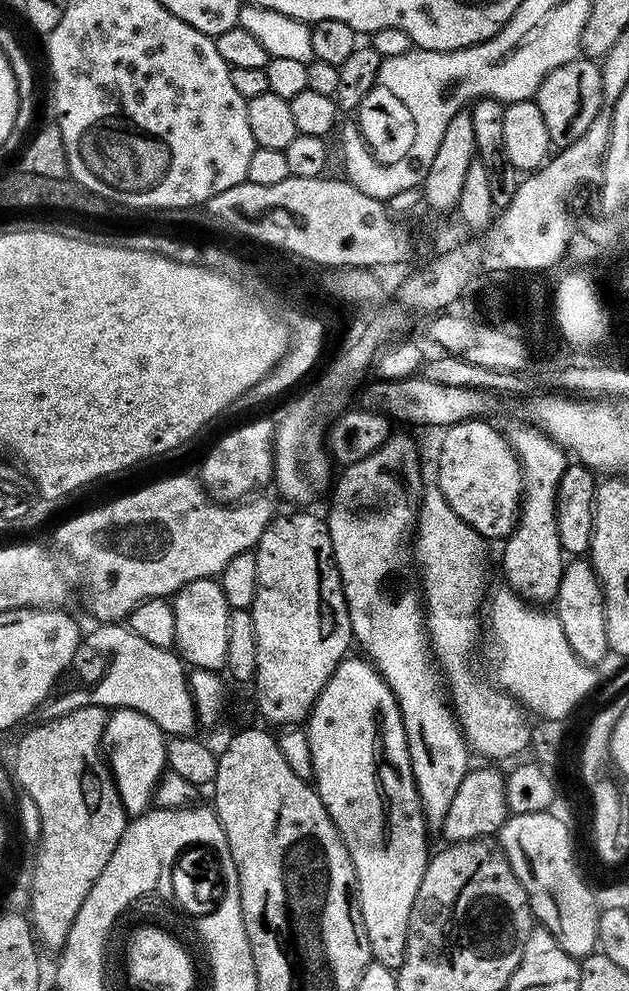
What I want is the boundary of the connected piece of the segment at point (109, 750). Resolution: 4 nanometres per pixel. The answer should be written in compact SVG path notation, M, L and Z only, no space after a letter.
M117 708L104 721L102 752L112 773L124 811L135 818L149 811L156 785L166 772L166 733L153 720L133 708Z

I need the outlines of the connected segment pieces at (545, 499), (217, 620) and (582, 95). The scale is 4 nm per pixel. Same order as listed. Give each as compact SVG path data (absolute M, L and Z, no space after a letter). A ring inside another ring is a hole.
M524 426L524 429L514 436L516 455L520 458L520 466L524 474L524 494L520 510L516 518L516 527L512 529L512 535L503 541L504 547L504 572L508 575L507 587L528 602L534 600L555 601L558 594L560 579L564 573L566 553L560 535L558 534L558 514L556 503L558 502L558 486L562 480L562 474L568 469L570 463L569 453L563 450L550 437L543 432Z
M215 579L195 580L171 597L172 620L176 623L175 651L192 668L219 669L226 661L226 642L230 626L227 596Z
M577 58L558 66L544 76L544 81L538 86L534 99L538 110L542 110L542 118L546 122L546 130L553 145L557 149L570 146L570 142L586 134L590 122L594 122L596 115L605 107L600 64L592 58Z

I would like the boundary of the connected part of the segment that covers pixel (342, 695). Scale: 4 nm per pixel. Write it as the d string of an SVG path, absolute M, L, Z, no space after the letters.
M341 662L336 667L306 717L306 731L312 759L311 779L316 793L322 798L330 818L340 831L356 871L354 891L360 900L360 913L370 938L372 959L396 970L404 961L410 914L414 898L422 886L430 851L424 838L426 821L412 773L404 715L400 713L396 695L387 680L371 663L368 664L351 668L348 662Z

